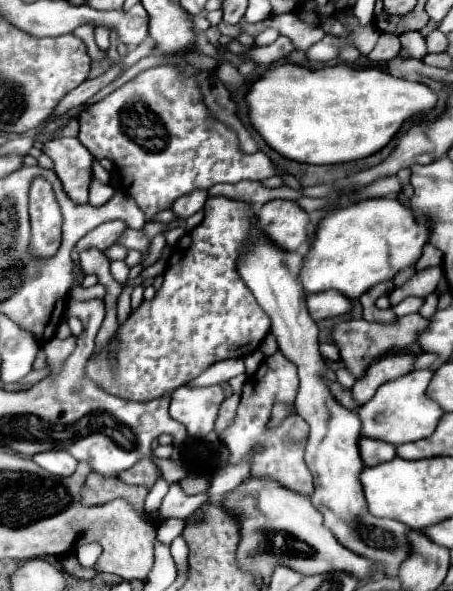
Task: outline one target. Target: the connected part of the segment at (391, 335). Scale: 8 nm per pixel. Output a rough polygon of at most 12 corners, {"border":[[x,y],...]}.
{"border":[[350,319],[334,327],[344,367],[362,379],[392,349],[408,349],[430,325]]}

